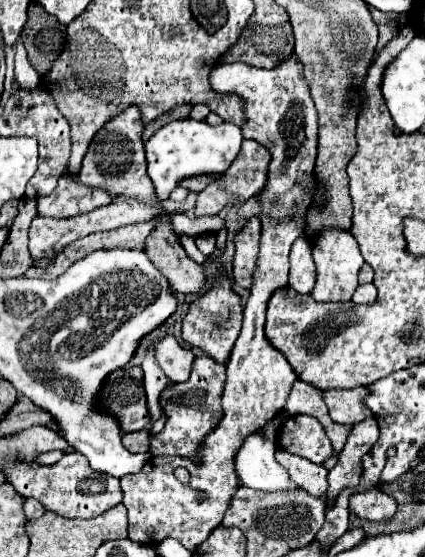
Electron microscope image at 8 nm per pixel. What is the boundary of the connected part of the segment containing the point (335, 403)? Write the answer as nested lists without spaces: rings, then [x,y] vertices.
[[[361,388],[351,390],[323,390],[323,400],[329,408],[329,416],[337,424],[353,426],[371,416],[369,410],[361,404]]]

